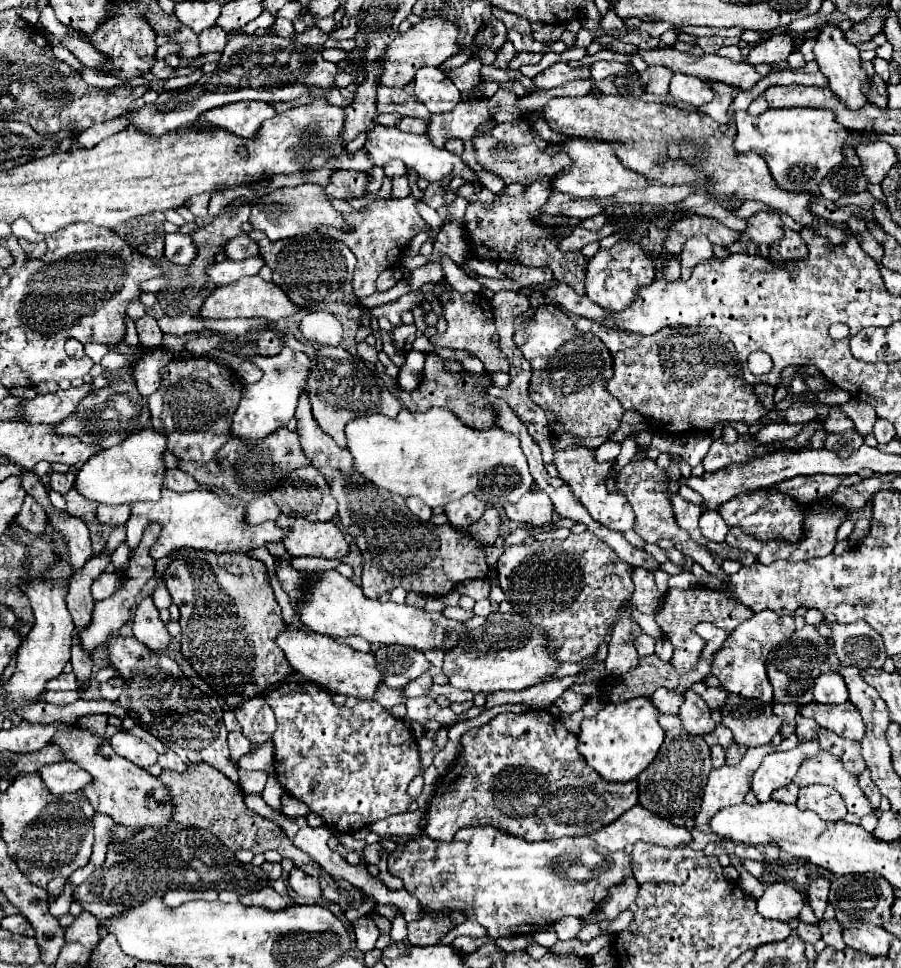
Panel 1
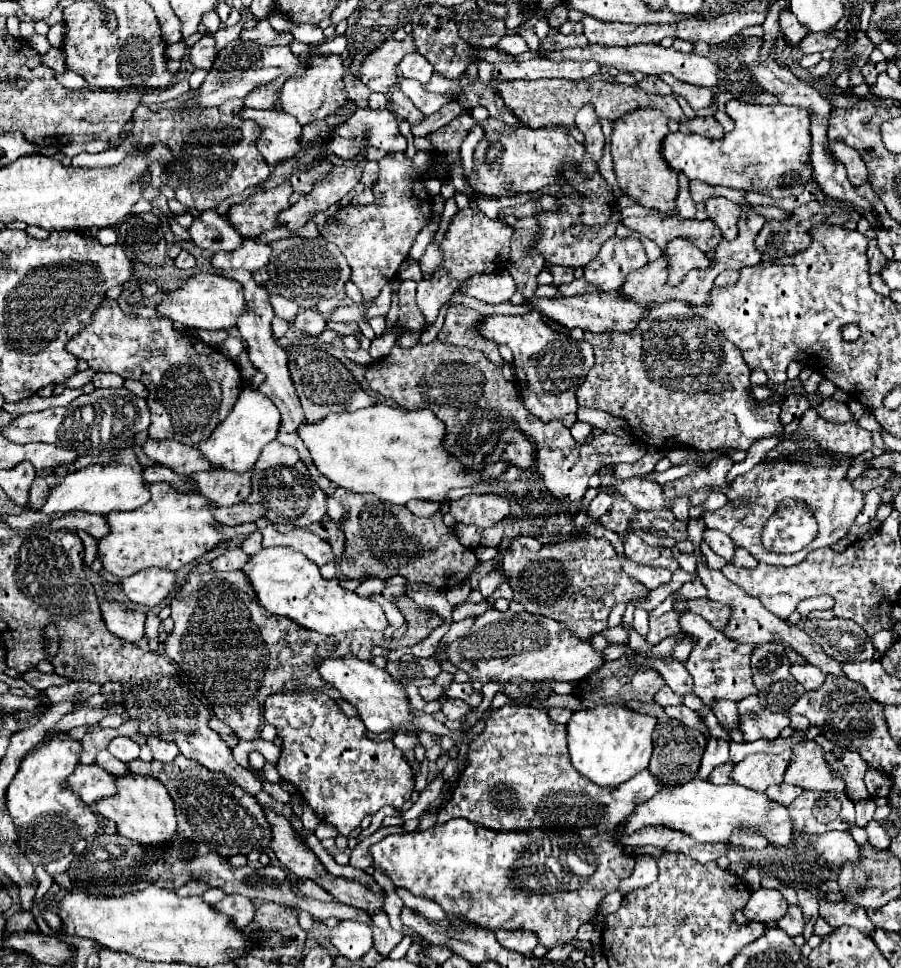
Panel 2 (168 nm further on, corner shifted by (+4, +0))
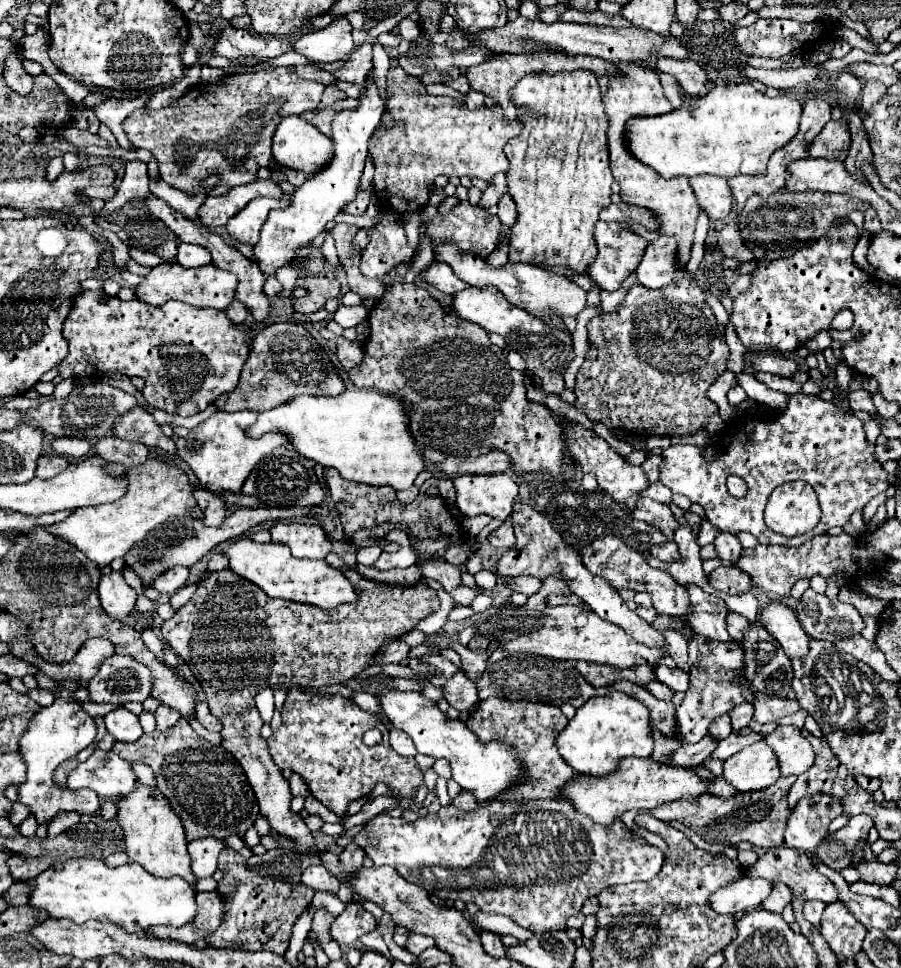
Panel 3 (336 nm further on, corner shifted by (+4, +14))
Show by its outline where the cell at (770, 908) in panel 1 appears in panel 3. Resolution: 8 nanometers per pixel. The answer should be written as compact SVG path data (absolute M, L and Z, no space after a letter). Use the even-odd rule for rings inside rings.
M743 876L741 880L721 888L721 892L715 892L709 898L709 902L711 908L719 914L737 914L741 910L757 908L771 892L773 892L773 882L763 878Z

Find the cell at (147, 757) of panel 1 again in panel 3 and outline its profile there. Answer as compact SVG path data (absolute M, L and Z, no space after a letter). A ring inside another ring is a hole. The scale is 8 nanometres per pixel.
M123 708L109 712L105 716L105 726L107 726L107 732L117 742L135 742L143 734L137 716L133 712L129 712L129 710L123 710Z

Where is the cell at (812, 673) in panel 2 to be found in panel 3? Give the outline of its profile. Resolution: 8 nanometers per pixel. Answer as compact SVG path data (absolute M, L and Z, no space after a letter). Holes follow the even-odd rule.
M769 604L761 610L761 624L783 646L789 658L805 658L809 654L809 636L801 628L793 610L783 604Z

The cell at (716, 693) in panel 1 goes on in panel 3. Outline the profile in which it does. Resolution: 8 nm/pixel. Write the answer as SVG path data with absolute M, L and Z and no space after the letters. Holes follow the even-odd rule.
M751 702L739 704L737 708L733 708L733 710L729 712L729 716L731 716L733 730L741 730L741 728L745 728L745 726L751 722L751 718L753 718L753 704L751 704Z

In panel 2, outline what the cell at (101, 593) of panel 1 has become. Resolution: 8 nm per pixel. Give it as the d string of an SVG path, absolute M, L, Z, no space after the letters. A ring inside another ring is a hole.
M141 570L123 580L123 590L131 602L155 608L171 594L175 582L177 578L169 570Z

